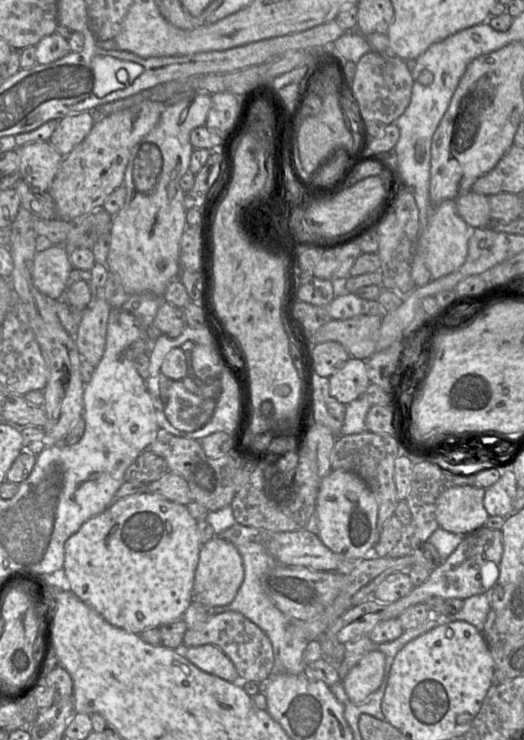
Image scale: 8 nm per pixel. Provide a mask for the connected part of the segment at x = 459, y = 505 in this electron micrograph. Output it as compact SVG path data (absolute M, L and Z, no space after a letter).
M462 485L443 491L436 500L435 516L439 526L460 535L485 526L490 516L483 505L485 490Z

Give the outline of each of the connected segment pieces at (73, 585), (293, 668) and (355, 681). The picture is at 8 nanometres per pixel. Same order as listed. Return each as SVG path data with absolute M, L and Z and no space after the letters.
M136 493L121 499L115 499L103 512L88 519L76 533L68 538L64 545L65 559L63 570L70 582L70 591L79 599L98 612L109 624L129 633L139 634L146 629L159 628L163 624L182 618L192 602L194 577L201 546L197 521L190 515L186 505L172 502L158 494Z
M235 523L221 534L216 535L231 542L240 553L244 567L244 579L234 600L228 605L214 607L214 609L216 614L227 611L239 612L264 631L273 648L274 665L272 675L299 675L304 672L303 654L309 642L304 638L298 638L294 634L292 620L298 619L288 617L281 612L274 605L263 588L263 575L278 564L267 550L269 533L275 532L268 532L260 528L243 526Z
M378 650L365 654L350 669L342 681L345 692L353 703L368 702L384 677L385 655Z

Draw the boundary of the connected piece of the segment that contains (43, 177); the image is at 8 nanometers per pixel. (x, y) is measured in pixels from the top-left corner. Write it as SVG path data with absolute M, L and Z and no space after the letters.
M35 142L17 148L20 179L41 191L49 189L64 158L49 142Z

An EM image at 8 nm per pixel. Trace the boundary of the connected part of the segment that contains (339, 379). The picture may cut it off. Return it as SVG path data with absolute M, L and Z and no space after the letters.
M354 357L329 377L330 395L343 404L361 397L369 384L366 360Z

